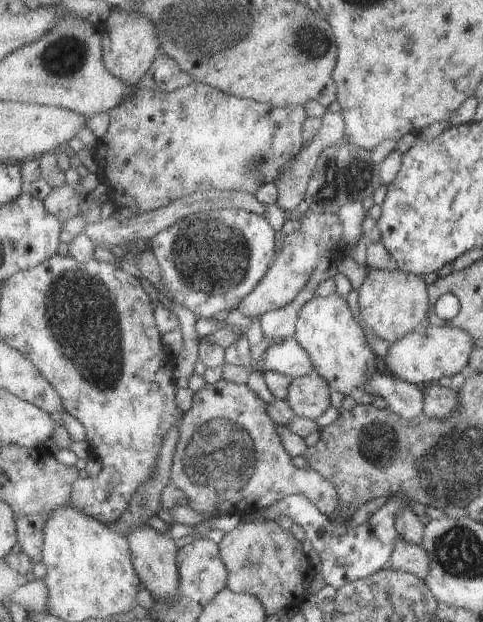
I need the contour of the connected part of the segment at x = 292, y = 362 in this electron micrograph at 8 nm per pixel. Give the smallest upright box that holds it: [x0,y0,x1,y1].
[265,338,319,378]

